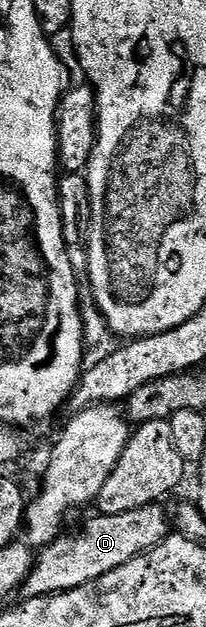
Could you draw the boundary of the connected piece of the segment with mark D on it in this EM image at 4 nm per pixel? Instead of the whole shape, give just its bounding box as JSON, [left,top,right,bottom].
[20,503,172,599]

